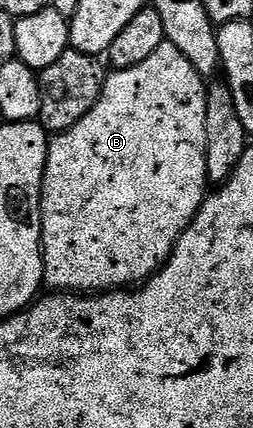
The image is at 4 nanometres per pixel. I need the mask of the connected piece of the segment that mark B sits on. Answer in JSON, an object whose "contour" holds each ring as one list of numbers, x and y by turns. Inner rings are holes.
{"contour":[[165,42,138,66,118,68,104,77,102,94,94,102,94,110,82,118,70,130,53,135,48,142,48,157,44,171,44,193,40,199,40,221,42,238,40,246,44,250,44,278,49,289,73,294,99,294,127,289,129,286,143,285,144,281,157,275,170,258,178,238,190,226,198,214,210,185,206,174,206,87,205,77,190,66,190,61,178,51,178,46]]}

